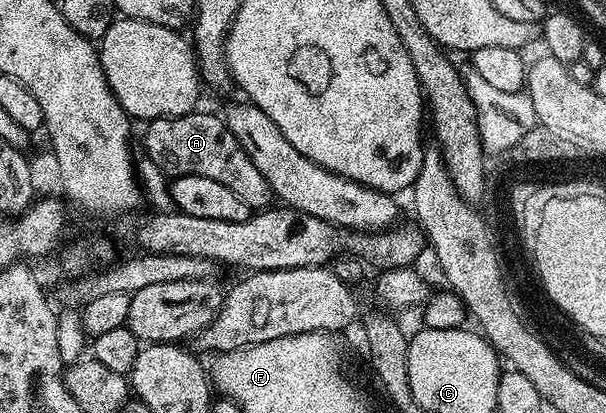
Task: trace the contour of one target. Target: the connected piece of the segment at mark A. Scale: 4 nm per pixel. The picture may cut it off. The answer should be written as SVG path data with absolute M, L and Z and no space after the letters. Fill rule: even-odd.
M195 109L186 115L149 120L145 124L146 132L142 135L142 147L146 150L143 151L145 158L150 159L152 165L156 165L156 169L160 169L168 177L180 175L208 177L211 181L220 181L220 185L232 189L232 193L236 193L236 197L240 197L240 201L244 201L244 205L248 205L251 209L269 208L272 203L272 192L264 177L260 177L260 169L256 169L256 165L248 161L248 155L240 149L238 142L226 128L225 122L219 116L217 119L216 116L202 110Z

